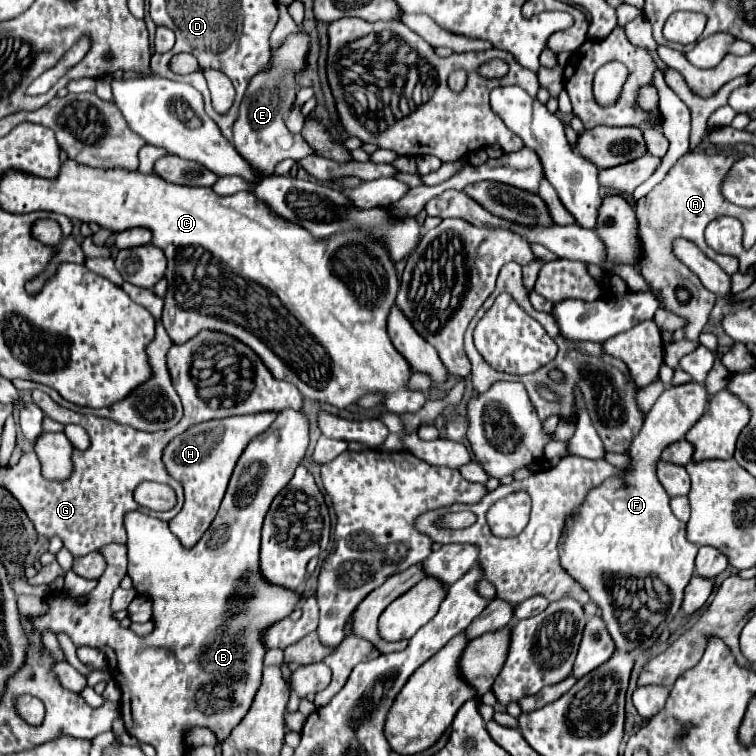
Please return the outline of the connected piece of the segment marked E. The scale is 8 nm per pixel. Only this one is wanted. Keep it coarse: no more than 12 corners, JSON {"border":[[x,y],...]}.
{"border":[[299,32],[253,76],[233,146],[271,176],[315,154],[285,126],[309,36]]}

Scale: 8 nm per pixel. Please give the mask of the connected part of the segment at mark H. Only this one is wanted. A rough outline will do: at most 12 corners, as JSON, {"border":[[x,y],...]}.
{"border":[[277,412],[207,420],[165,446],[185,490],[169,528],[193,548],[249,438]]}

